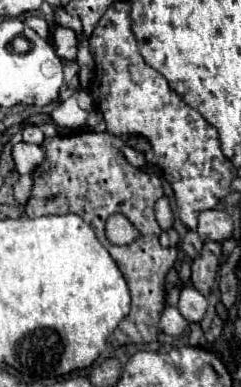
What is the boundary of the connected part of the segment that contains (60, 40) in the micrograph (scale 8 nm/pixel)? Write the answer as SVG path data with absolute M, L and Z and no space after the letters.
M58 26L52 32L52 44L54 44L60 58L64 58L64 60L76 58L76 46L78 46L76 34L64 34L64 28Z

